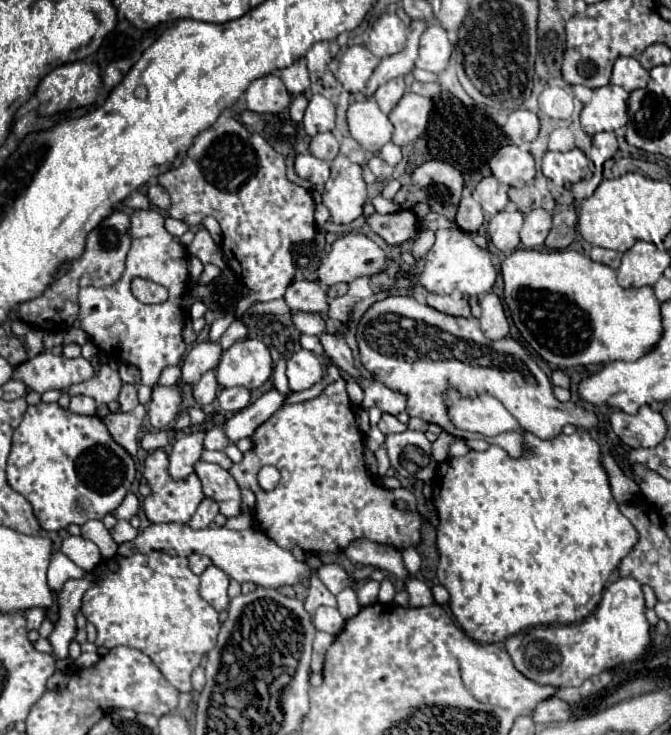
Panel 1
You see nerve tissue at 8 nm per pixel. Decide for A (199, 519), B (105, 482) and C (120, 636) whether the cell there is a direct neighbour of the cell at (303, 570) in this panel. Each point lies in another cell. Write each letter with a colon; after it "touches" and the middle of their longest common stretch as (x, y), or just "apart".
A: touches (199, 528)
B: apart
C: touches (153, 551)

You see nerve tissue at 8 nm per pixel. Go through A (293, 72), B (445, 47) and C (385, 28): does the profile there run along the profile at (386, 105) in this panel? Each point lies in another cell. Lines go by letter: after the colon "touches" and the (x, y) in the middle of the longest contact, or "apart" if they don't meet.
A: apart
B: apart
C: apart

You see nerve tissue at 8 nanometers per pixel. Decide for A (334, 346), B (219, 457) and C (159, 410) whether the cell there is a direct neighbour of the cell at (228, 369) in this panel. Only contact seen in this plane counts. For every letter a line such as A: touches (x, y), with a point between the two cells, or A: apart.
A: apart
B: apart
C: apart

